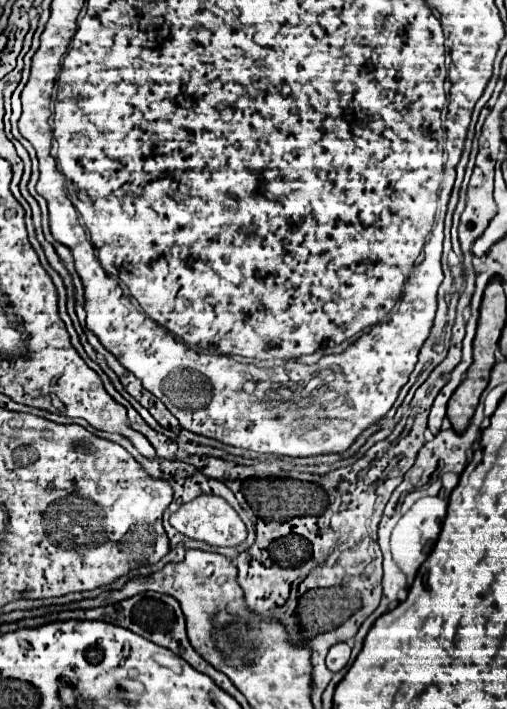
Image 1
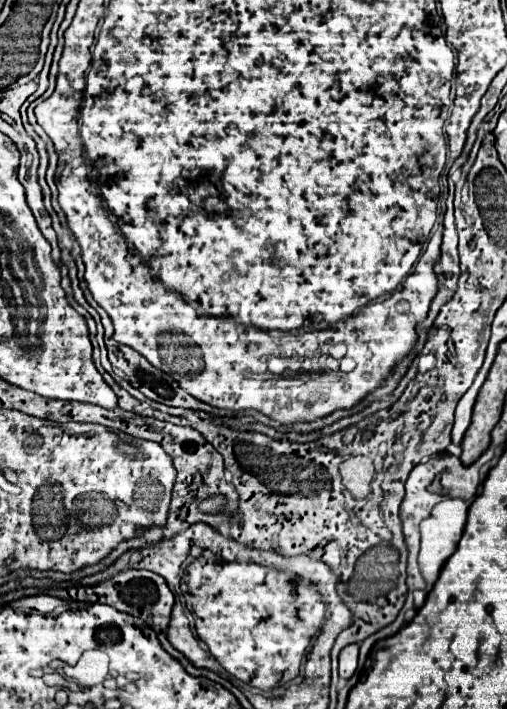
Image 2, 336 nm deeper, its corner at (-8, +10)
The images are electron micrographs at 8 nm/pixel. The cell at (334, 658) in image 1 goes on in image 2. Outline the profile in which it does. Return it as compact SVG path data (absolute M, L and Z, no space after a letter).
M348 645L340 653L340 677L350 679L358 667L358 645Z

